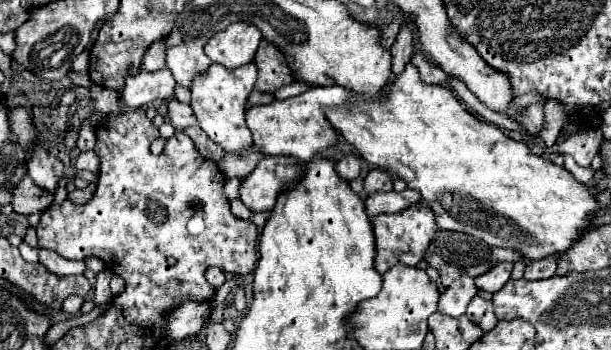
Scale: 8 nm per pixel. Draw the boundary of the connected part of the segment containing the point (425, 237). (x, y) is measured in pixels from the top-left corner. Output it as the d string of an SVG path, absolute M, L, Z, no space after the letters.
M418 203L414 207L408 207L406 211L394 213L394 215L376 215L372 217L374 235L376 235L376 259L374 267L378 273L386 273L390 267L404 263L404 265L418 265L424 259L424 253L438 231L438 225L434 221L434 215L430 207L424 203Z

